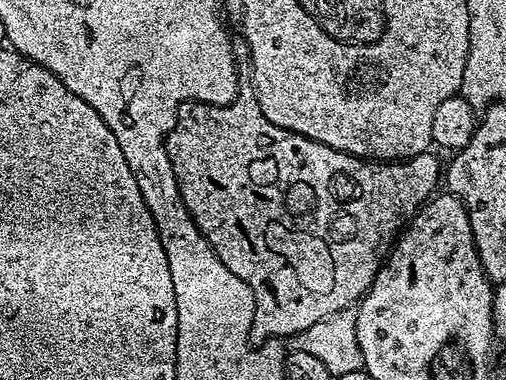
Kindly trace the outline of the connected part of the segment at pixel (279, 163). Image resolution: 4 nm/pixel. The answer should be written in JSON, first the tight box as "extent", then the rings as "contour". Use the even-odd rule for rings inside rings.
{"extent":[166,38,440,340],"contour":[[[241,38],[235,39],[233,46],[234,59],[238,61],[238,97],[231,104],[199,104],[197,100],[185,100],[178,107],[174,129],[166,136],[166,149],[172,162],[172,170],[176,174],[182,201],[188,214],[194,219],[194,225],[200,230],[202,237],[214,247],[214,253],[218,255],[220,262],[224,262],[224,266],[228,266],[228,270],[232,270],[236,278],[248,282],[252,290],[254,321],[250,327],[251,333],[262,340],[268,339],[269,336],[287,338],[361,301],[372,286],[384,257],[394,247],[402,229],[410,223],[410,219],[418,213],[419,208],[435,195],[434,187],[440,184],[440,164],[438,168],[438,160],[430,150],[416,154],[405,162],[367,162],[360,156],[349,156],[348,153],[336,150],[332,146],[324,146],[312,138],[289,132],[268,122],[268,118],[264,118],[264,110],[260,110],[260,102],[256,102],[250,47]]]}

